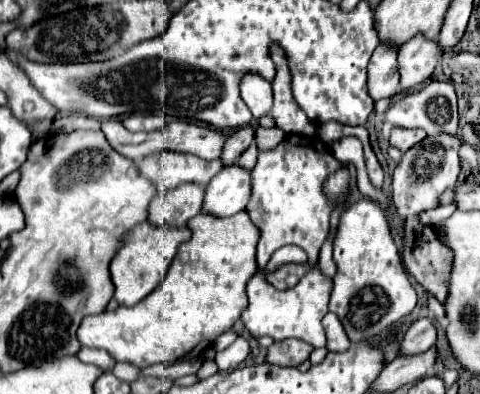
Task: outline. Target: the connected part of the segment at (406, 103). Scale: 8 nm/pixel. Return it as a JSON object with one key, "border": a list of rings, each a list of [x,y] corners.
{"border":[[[429,81],[421,89],[405,95],[397,103],[391,105],[391,109],[385,113],[385,125],[387,127],[409,127],[409,129],[425,129],[427,135],[437,133],[457,133],[457,95],[449,81]]]}

